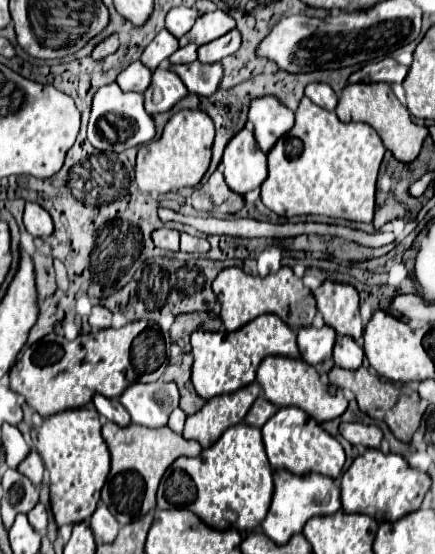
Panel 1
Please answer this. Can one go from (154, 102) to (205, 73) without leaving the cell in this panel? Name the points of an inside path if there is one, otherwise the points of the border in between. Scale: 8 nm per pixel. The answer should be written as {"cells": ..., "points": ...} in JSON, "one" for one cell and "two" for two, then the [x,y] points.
{"cells":"two","points":[[169,64],[169,68],[173,70],[175,74],[177,74],[177,76],[183,81],[183,84],[185,84],[185,86],[187,87],[188,93]]}

